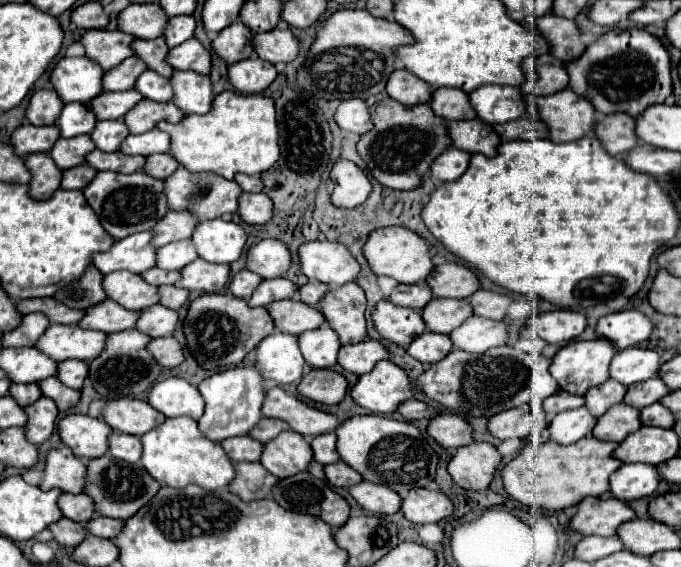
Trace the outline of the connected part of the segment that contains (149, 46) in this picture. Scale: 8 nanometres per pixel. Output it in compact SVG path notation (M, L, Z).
M156 37L156 39L136 39L132 43L132 49L136 49L136 57L144 59L144 63L148 65L148 69L170 77L174 73L174 67L168 65L166 57L168 57L168 45L164 37Z

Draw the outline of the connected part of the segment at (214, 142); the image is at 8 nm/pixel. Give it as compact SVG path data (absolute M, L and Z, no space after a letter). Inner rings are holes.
M224 91L216 95L210 113L186 115L178 125L162 121L158 129L172 137L172 155L180 161L180 165L196 173L216 173L224 179L234 179L236 173L260 175L272 169L280 159L276 105L264 95Z

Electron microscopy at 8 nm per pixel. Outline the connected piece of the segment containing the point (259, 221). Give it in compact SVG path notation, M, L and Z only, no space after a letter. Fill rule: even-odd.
M242 193L238 215L248 225L264 225L274 215L272 199L266 193Z

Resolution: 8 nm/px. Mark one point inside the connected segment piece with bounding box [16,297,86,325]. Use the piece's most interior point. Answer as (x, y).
(57, 312)

